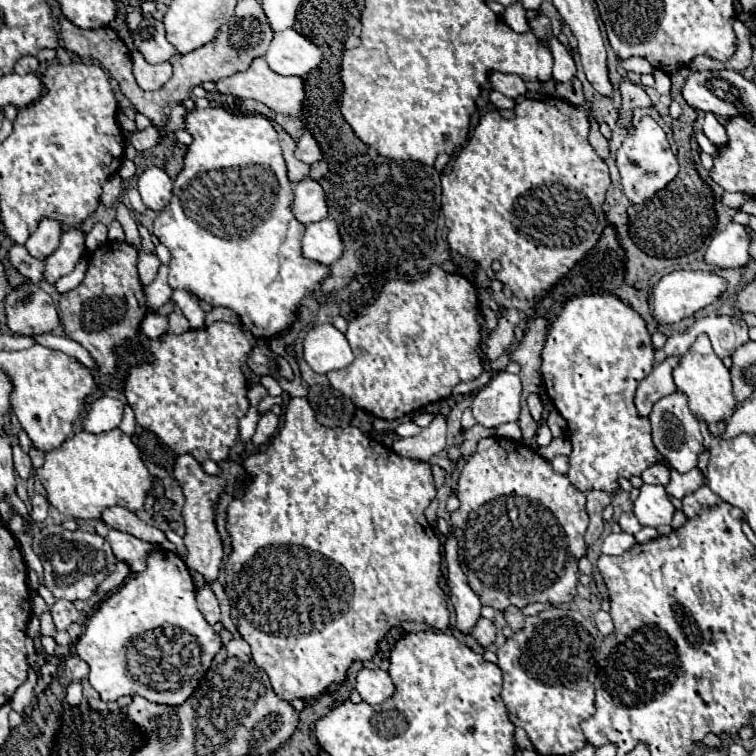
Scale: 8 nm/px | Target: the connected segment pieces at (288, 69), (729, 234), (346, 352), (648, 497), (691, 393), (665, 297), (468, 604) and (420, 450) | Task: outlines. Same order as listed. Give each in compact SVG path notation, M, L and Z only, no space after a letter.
M293 28L277 32L269 44L265 60L281 76L303 76L321 64L323 52Z
M731 222L723 232L719 232L711 240L703 260L705 264L711 264L723 270L741 268L749 262L747 248L749 248L749 238L747 238L745 226Z
M331 324L313 326L303 338L303 358L317 374L345 368L353 362L353 352L345 336Z
M643 484L637 500L633 502L633 514L643 526L661 526L671 524L675 506L671 504L663 486L649 486Z
M701 334L695 338L695 342L689 346L689 350L681 356L679 364L673 370L673 380L677 390L685 392L689 398L689 408L695 414L695 418L705 420L709 426L709 432L713 436L721 434L723 420L733 414L735 410L735 398L731 394L731 380L729 380L729 370L721 362L721 358L713 352L709 336Z
M679 270L679 272L671 272L667 276L663 276L653 290L653 296L649 300L651 306L651 316L657 324L675 324L681 322L689 316L693 316L697 310L709 306L711 302L715 302L721 292L725 290L725 280L717 274L705 274L705 272L687 272L687 270Z
M451 534L445 540L445 564L447 564L447 574L445 582L449 586L449 600L457 612L457 630L469 632L477 618L481 616L481 602L477 594L471 590L465 572L459 566L457 560L457 538Z
M437 414L427 428L423 428L417 436L411 438L397 438L393 442L393 450L405 458L417 458L427 462L431 456L445 448L445 434L447 434L447 416Z

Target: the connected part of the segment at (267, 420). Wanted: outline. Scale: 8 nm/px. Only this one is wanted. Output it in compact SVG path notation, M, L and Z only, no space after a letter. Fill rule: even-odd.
M259 412L257 430L255 430L255 434L253 434L251 442L253 442L253 444L257 444L257 446L259 446L259 444L263 444L263 442L267 442L267 440L275 434L277 426L279 426L279 418L277 418L273 412Z

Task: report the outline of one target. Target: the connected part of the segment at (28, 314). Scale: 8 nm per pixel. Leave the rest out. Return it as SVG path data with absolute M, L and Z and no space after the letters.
M21 284L5 298L7 326L13 334L47 334L59 326L53 298L37 284Z

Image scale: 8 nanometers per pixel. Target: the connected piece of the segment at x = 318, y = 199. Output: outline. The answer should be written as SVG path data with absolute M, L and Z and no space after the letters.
M301 180L293 184L293 202L291 212L301 224L319 222L327 218L327 204L323 188L315 180Z

